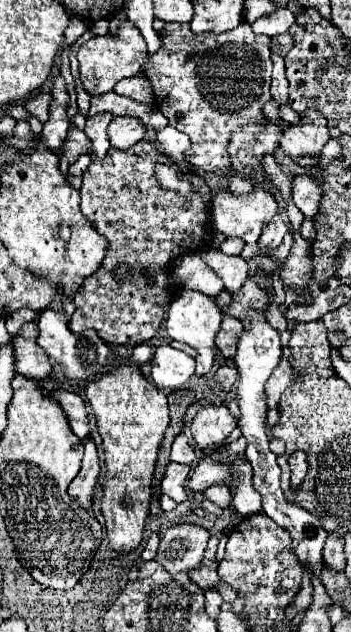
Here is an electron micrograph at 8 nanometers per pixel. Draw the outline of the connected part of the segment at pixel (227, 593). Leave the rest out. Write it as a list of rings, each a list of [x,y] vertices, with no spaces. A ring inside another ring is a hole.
[[[218,534],[216,536],[210,537],[210,545],[206,547],[206,551],[204,551],[204,561],[202,561],[202,565],[198,567],[198,569],[194,569],[192,573],[188,573],[188,577],[200,587],[200,589],[216,589],[220,595],[222,595],[222,599],[224,601],[228,601],[228,603],[232,603],[234,599],[236,599],[236,591],[230,587],[230,585],[226,585],[222,579],[220,579],[220,575],[218,575],[218,561],[216,561],[216,547],[218,547],[218,541],[220,541],[220,537],[226,534]]]

